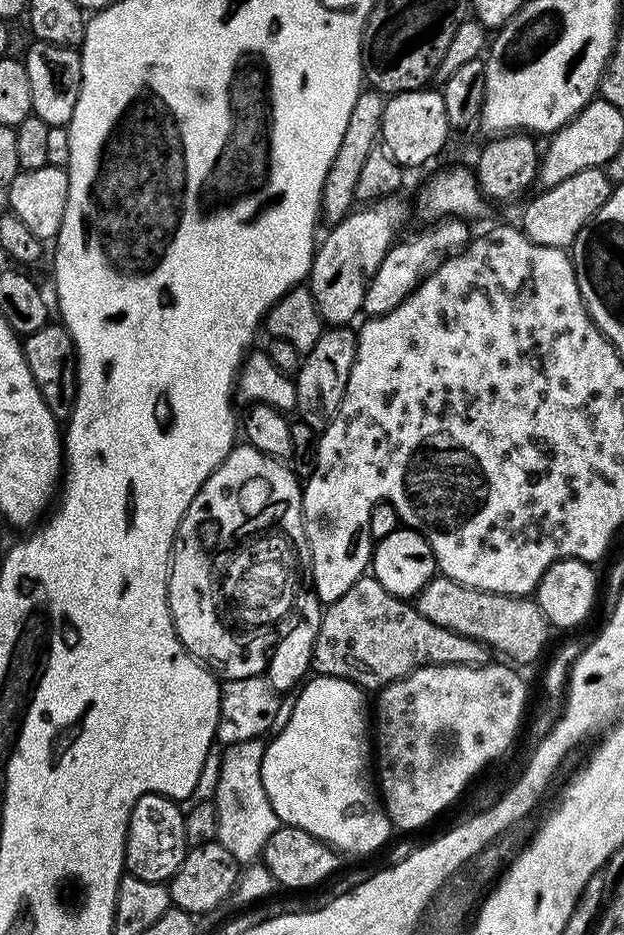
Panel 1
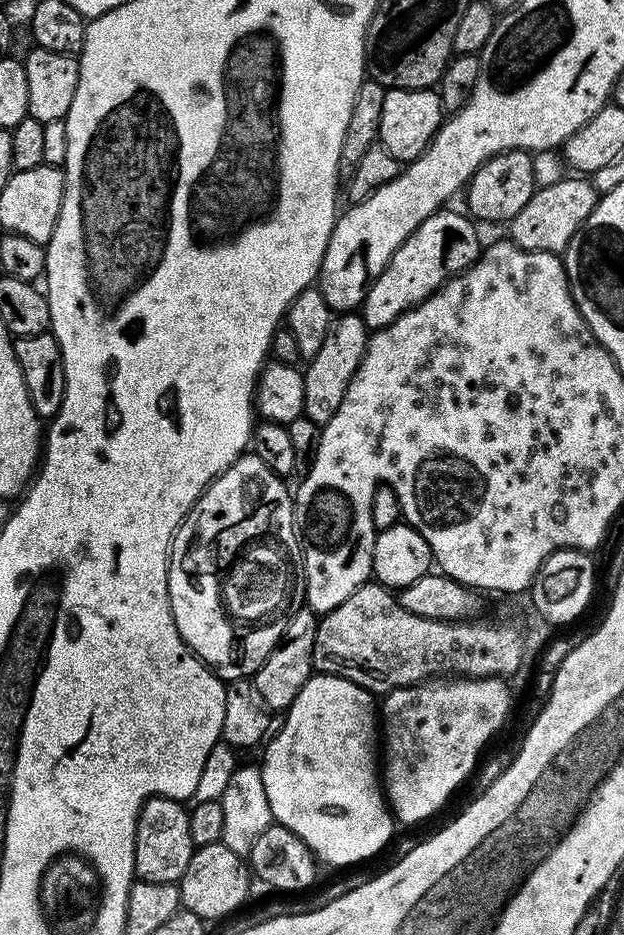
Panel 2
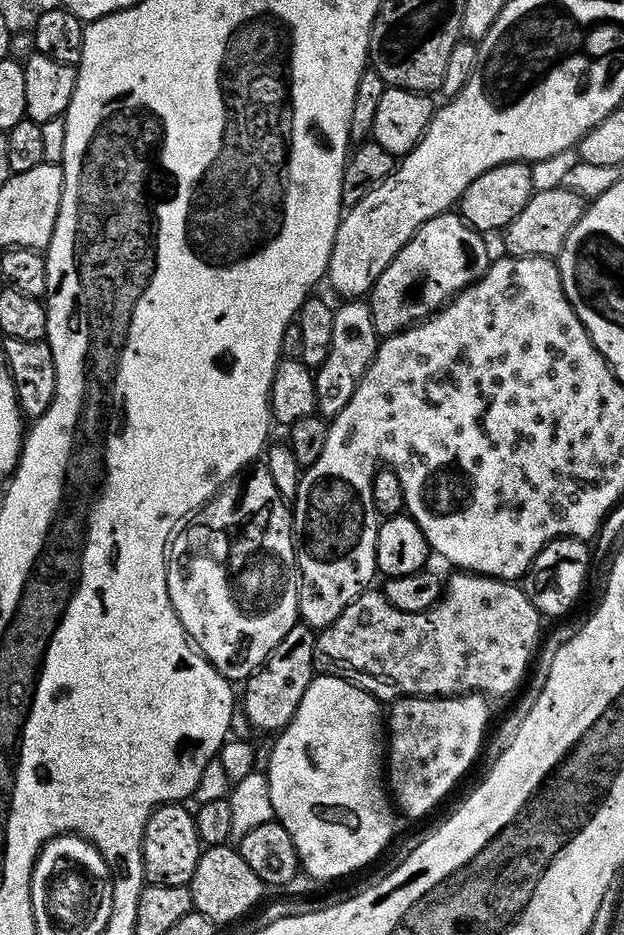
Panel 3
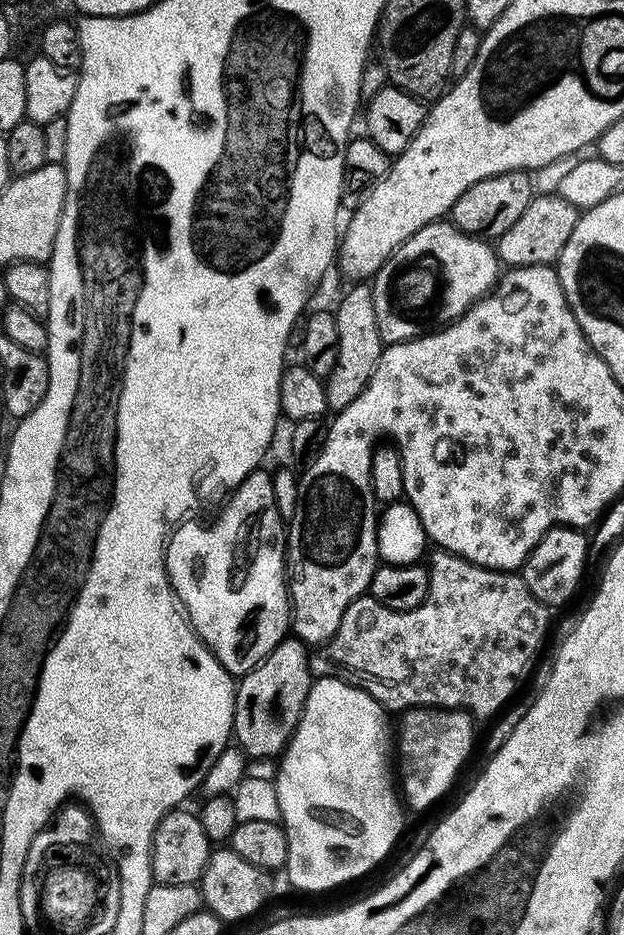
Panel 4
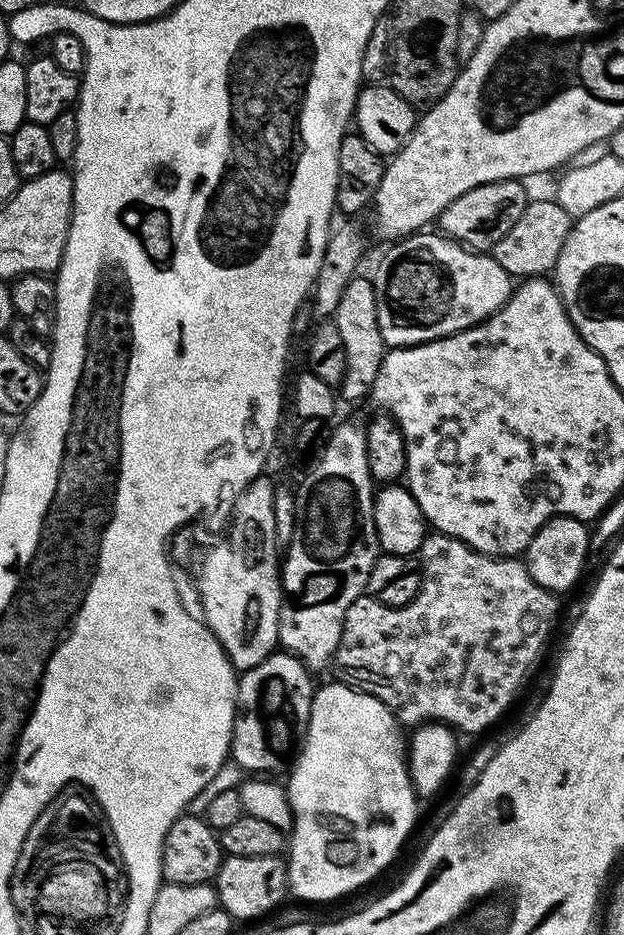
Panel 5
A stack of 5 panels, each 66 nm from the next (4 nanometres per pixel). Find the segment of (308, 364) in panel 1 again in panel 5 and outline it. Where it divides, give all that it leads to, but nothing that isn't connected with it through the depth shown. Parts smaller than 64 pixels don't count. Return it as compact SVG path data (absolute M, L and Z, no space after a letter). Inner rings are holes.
M367 275L353 276L346 290L342 290L342 298L338 298L334 323L338 334L342 334L342 342L346 346L346 374L338 386L339 399L367 401L372 395L374 378L378 378L378 366L382 366L382 358L386 351L382 330L378 330L376 291Z

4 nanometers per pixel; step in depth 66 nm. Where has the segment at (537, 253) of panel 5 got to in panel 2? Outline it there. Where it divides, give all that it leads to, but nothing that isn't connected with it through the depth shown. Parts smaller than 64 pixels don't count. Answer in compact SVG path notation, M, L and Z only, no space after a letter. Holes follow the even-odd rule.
M568 174L562 180L545 188L537 187L536 193L514 214L514 218L507 221L507 235L512 243L522 250L535 252L563 253L564 248L574 238L574 234L590 218L598 199L598 191L591 179L580 174Z

